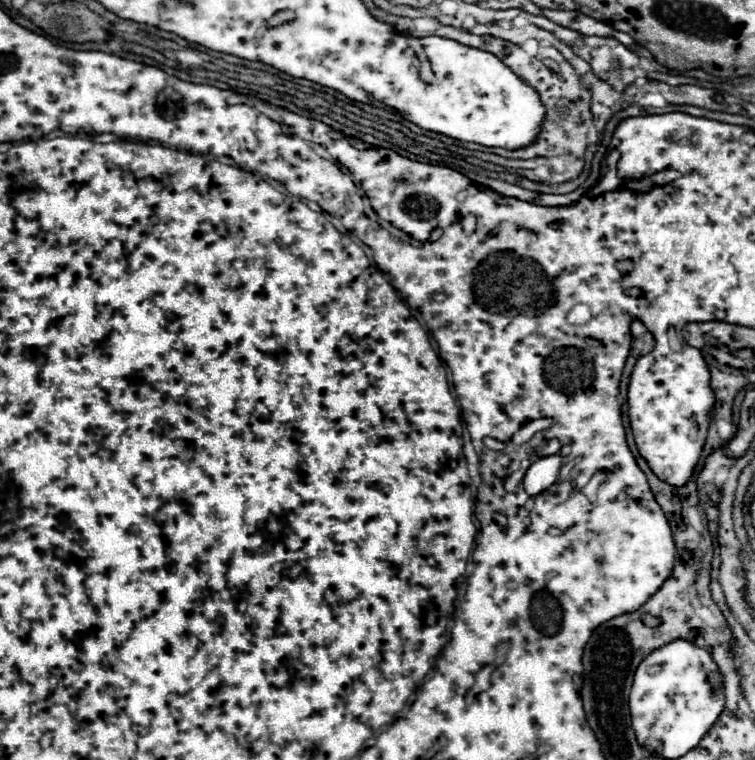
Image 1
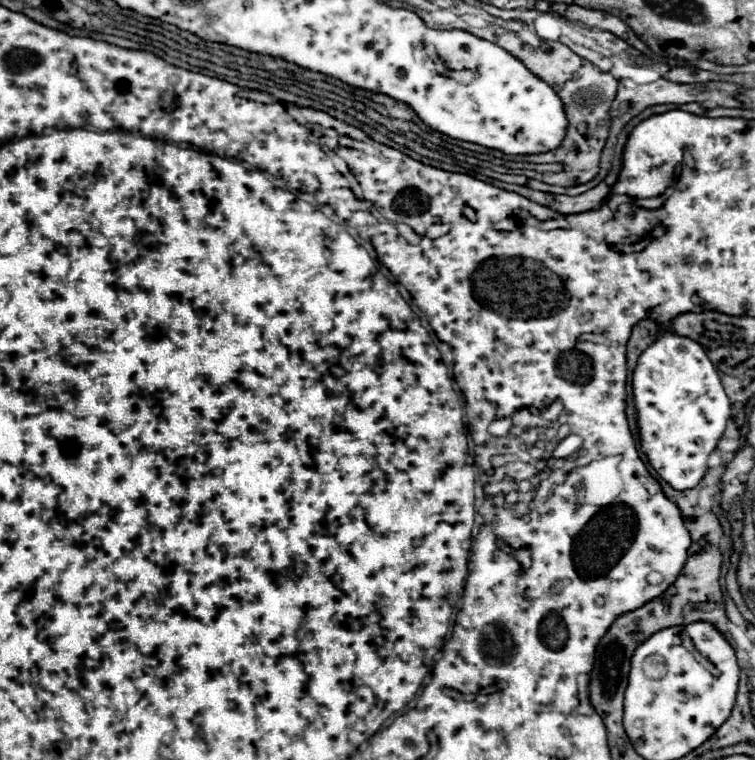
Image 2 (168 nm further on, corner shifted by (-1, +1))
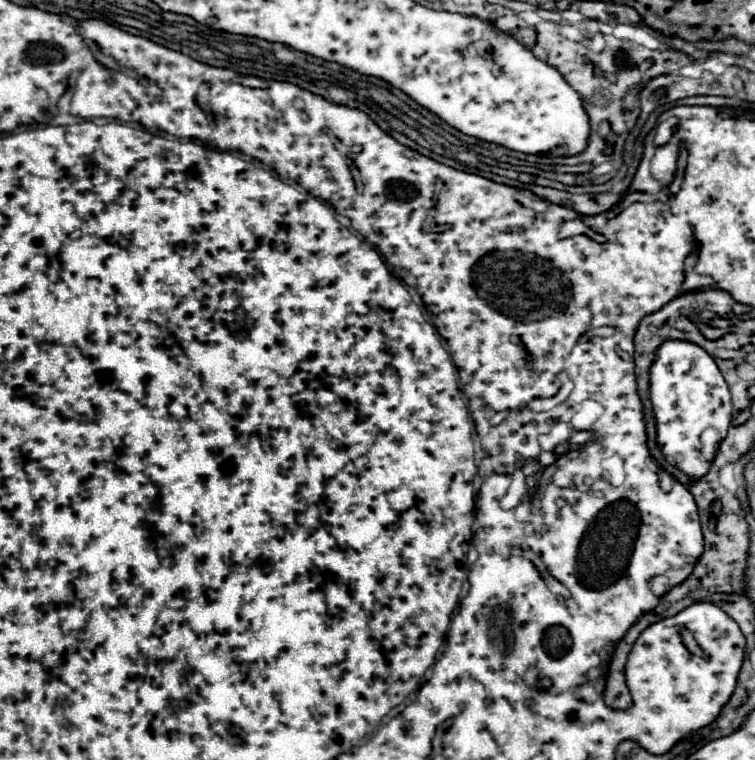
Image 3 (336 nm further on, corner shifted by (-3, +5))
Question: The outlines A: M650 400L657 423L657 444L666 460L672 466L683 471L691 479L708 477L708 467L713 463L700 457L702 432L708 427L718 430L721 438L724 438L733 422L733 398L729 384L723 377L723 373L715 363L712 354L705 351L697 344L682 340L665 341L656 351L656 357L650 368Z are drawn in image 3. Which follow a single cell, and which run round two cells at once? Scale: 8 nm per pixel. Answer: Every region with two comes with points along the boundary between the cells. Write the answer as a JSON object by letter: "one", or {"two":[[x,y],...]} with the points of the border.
{"A":"one"}

